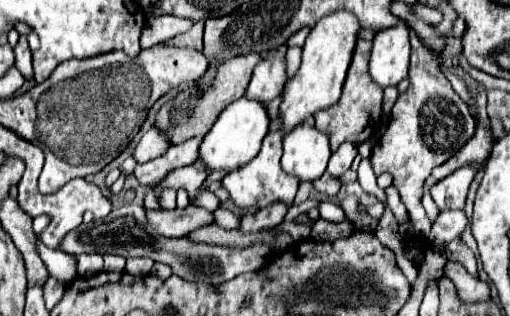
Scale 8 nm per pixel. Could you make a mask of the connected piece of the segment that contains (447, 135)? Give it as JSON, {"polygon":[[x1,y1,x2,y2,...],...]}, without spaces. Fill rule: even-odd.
{"polygon":[[411,31,411,43,413,43,413,59,409,67,411,85,397,99,391,111,391,123,371,153,371,163,375,175,381,175,385,171,393,175,393,185,399,191,403,205,407,207,415,235,427,239,431,223,423,211,423,205,419,203,419,195,423,195,423,183,435,167,443,165,451,155,455,155,453,147,455,151,459,151,467,143,467,139,471,139,471,133,475,133,477,123,475,119,471,119,467,105,455,95,455,91,451,91,451,83,447,83,445,75,439,71,437,61,427,51,427,47,423,47,415,39,413,31]]}

